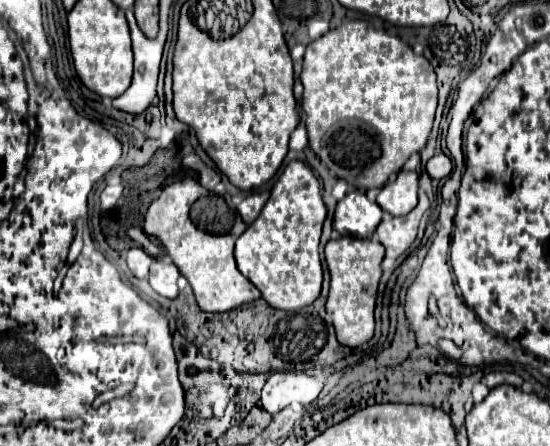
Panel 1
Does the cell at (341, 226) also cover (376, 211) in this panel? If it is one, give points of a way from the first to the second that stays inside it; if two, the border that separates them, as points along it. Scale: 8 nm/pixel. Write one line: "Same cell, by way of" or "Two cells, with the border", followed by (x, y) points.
Same cell, by way of (341, 225), (356, 225)

